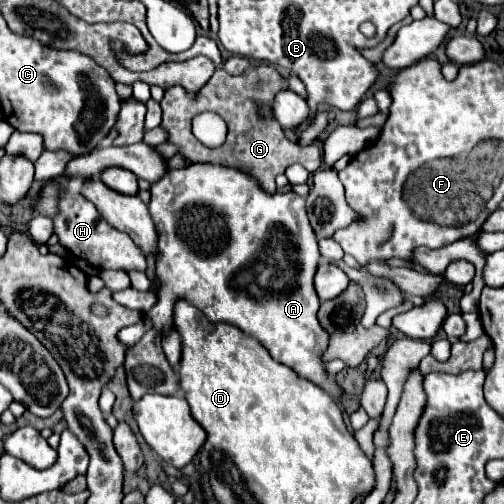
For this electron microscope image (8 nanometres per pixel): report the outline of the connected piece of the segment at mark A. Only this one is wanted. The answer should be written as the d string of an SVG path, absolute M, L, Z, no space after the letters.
M192 163L188 167L182 167L182 169L170 169L160 181L152 183L150 187L150 193L152 193L152 199L150 199L150 215L152 215L152 221L156 225L156 233L158 233L158 259L156 259L156 273L160 275L160 289L158 289L158 303L148 311L148 317L154 321L154 329L160 331L160 333L166 333L168 329L172 329L172 323L174 323L174 305L178 299L184 299L198 307L210 321L226 321L226 323L232 323L236 327L240 327L242 331L246 331L248 335L256 337L264 347L268 347L270 355L288 365L290 369L294 369L300 377L316 383L318 387L322 387L324 391L328 391L332 395L332 399L340 401L344 397L344 389L334 381L334 377L330 377L326 373L326 367L324 367L324 361L322 361L322 355L324 355L324 349L328 347L328 333L324 333L324 329L320 327L320 321L316 317L318 313L318 307L320 307L320 301L318 301L318 295L316 295L316 289L314 289L314 273L316 273L316 267L318 267L318 261L320 261L320 251L318 251L318 241L314 237L314 231L310 227L310 221L308 221L308 215L306 215L306 203L300 195L288 191L288 193L274 193L274 195L266 195L258 181L252 179L250 175L246 175L244 171L240 169L230 169L230 167L224 167L224 165L212 165L212 163Z

